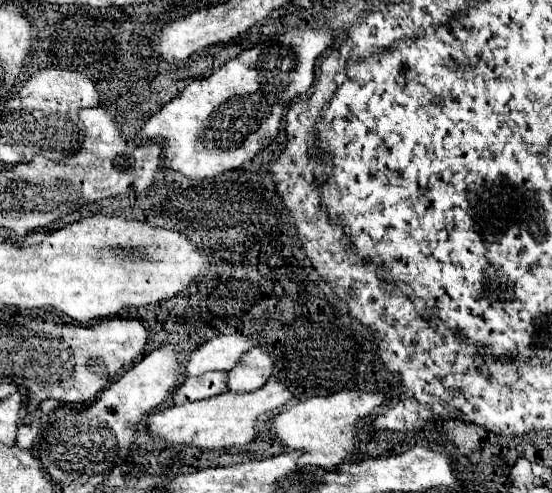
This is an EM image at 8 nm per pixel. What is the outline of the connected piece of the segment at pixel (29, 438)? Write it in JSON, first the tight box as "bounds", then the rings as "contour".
{"bounds":[17,425,39,449],"contour":[[[21,425],[19,431],[17,431],[17,445],[25,447],[25,449],[31,449],[35,445],[37,437],[39,437],[39,433],[35,433],[29,425]]]}

